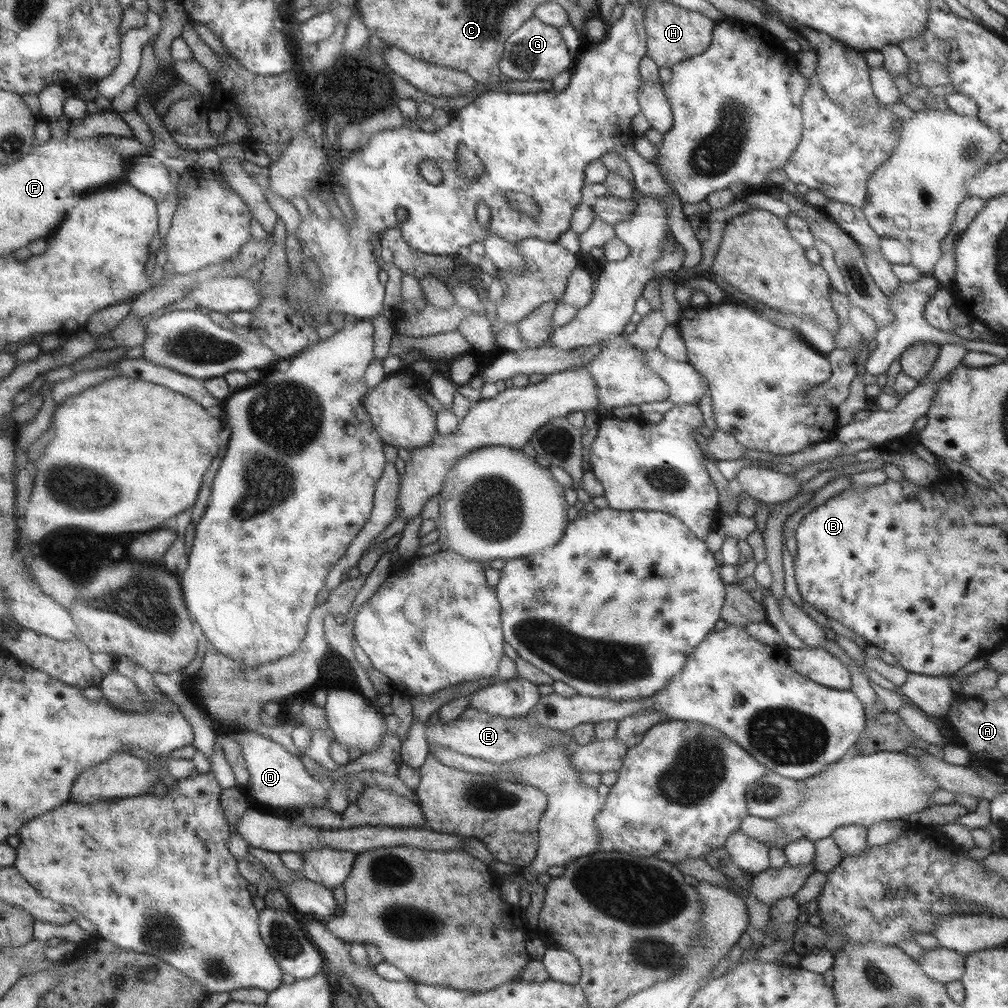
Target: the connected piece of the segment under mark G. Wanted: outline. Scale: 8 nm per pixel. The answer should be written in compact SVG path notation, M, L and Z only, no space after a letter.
M532 16L507 38L500 64L506 79L546 80L562 74L566 69L574 69L576 58L568 51L558 28Z

